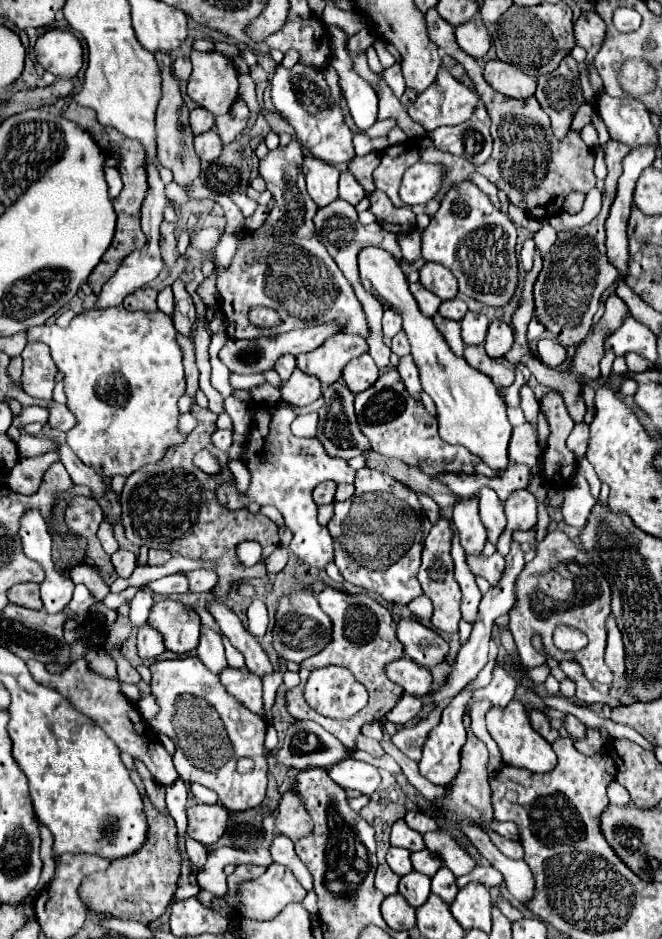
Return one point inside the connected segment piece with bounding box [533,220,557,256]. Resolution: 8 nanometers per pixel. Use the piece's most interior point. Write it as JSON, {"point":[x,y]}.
{"point":[545,238]}

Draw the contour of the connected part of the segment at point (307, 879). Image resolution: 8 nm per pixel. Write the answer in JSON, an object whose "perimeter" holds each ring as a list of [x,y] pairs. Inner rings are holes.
{"perimeter":[[[279,834],[273,840],[271,857],[274,863],[287,866],[295,878],[305,886],[305,890],[313,888],[313,878],[306,866],[295,856],[294,843],[287,836]]]}

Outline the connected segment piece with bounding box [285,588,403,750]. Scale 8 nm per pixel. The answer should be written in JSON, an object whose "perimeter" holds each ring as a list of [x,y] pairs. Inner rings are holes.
{"perimeter":[[[325,588],[323,592],[317,594],[317,602],[321,606],[321,610],[331,618],[333,622],[333,634],[331,634],[331,644],[327,644],[327,648],[323,648],[323,652],[315,654],[313,658],[307,658],[301,662],[301,682],[295,688],[289,688],[285,692],[285,702],[287,702],[287,712],[297,718],[297,720],[315,720],[317,724],[321,724],[327,732],[331,732],[335,738],[339,738],[343,744],[347,744],[349,748],[355,750],[355,738],[361,732],[363,724],[371,724],[371,722],[379,722],[385,718],[385,714],[399,702],[403,688],[399,688],[399,684],[391,682],[385,676],[385,664],[397,660],[401,656],[403,646],[399,644],[397,636],[395,636],[395,628],[391,624],[391,612],[381,606],[377,600],[371,600],[367,594],[345,594],[337,588]],[[329,664],[341,664],[345,668],[349,668],[353,672],[353,676],[367,688],[369,692],[369,704],[367,708],[363,708],[361,712],[357,712],[355,716],[351,716],[349,720],[333,720],[333,718],[325,718],[321,714],[317,714],[313,708],[309,708],[309,704],[303,698],[303,686],[307,682],[307,676],[311,670],[319,668],[319,666],[329,666]]]}

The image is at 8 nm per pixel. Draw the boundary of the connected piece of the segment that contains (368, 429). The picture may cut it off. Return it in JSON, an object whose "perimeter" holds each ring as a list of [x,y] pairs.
{"perimeter":[[[397,370],[385,372],[371,388],[355,394],[355,414],[361,432],[371,442],[371,448],[379,454],[399,458],[431,478],[443,472],[475,474],[477,456],[461,445],[451,445],[441,440],[437,434],[437,420],[423,408],[423,404],[409,396]]]}

